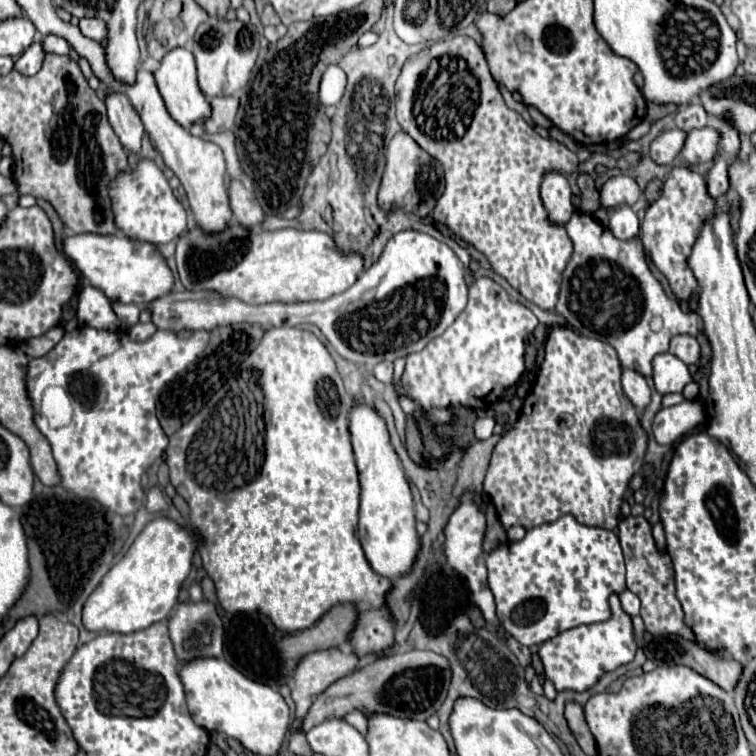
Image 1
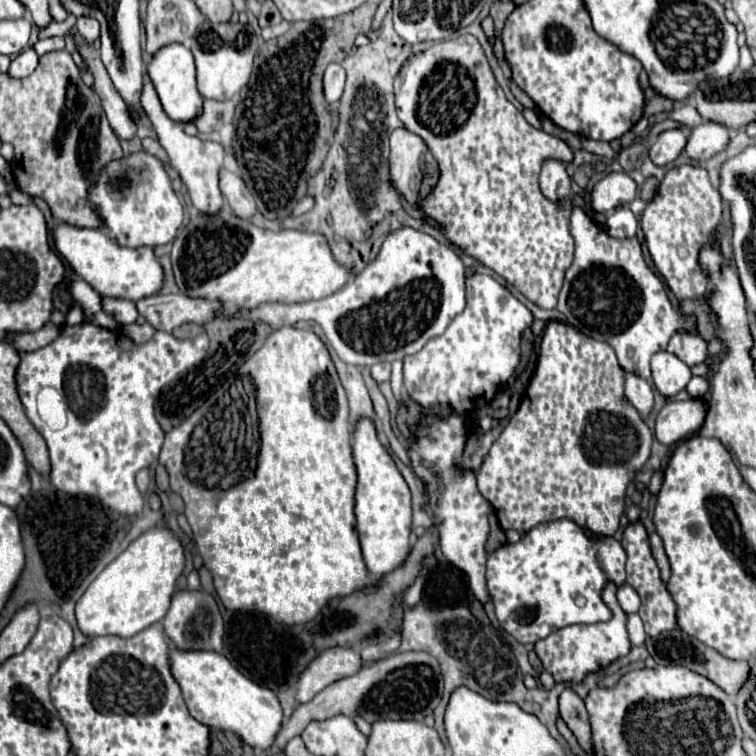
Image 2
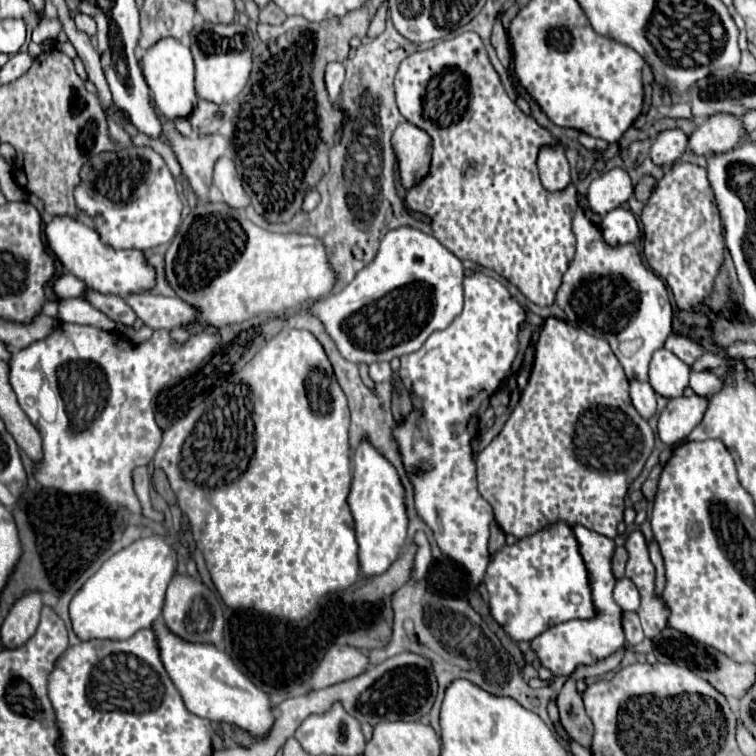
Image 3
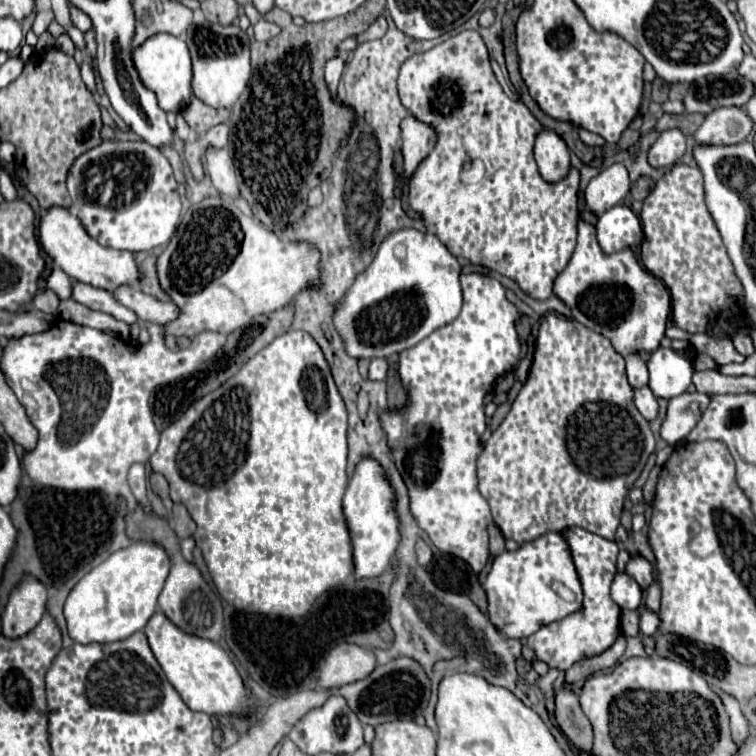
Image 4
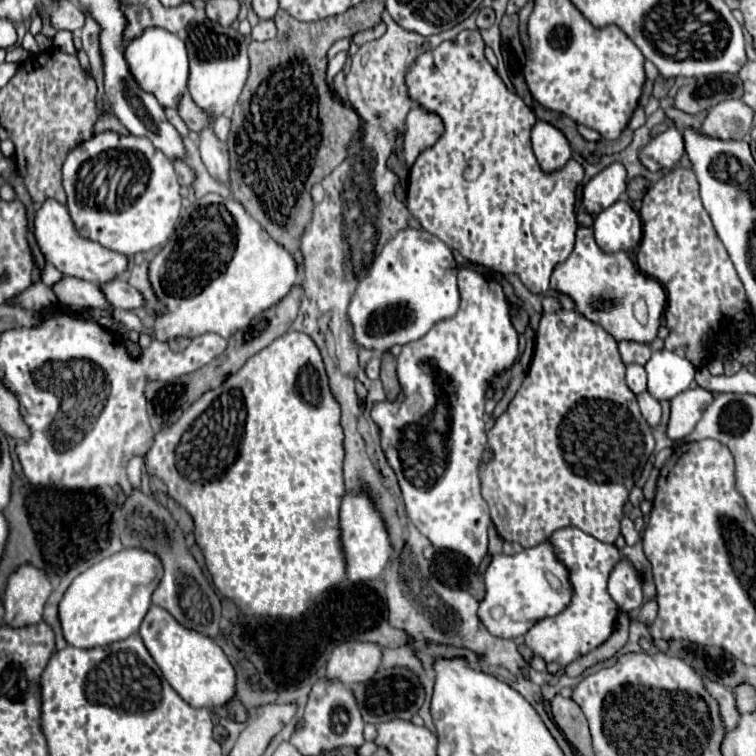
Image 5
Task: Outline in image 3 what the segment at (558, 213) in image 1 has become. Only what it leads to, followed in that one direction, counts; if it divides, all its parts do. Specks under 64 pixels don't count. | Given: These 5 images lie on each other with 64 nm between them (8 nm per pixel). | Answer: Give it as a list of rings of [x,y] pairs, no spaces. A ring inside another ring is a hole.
[[[560,142],[542,146],[538,152],[538,170],[540,180],[546,190],[562,190],[570,184],[570,166]]]

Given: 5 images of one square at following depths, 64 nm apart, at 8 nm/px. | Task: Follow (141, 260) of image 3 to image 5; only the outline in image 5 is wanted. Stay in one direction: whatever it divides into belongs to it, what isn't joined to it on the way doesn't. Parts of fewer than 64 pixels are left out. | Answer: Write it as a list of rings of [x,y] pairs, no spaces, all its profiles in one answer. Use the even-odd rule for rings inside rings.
[[[44,200],[34,216],[34,238],[38,248],[42,250],[46,262],[54,264],[62,274],[76,276],[82,280],[88,280],[92,284],[104,284],[116,276],[120,276],[126,270],[126,258],[118,252],[112,252],[96,242],[84,240],[78,236],[76,228],[72,226],[70,214],[64,204],[58,200]]]

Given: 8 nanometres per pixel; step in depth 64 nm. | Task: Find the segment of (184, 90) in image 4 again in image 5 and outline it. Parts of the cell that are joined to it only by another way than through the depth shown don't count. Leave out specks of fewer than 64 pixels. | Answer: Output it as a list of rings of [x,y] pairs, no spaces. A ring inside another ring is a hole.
[[[146,28],[138,38],[128,42],[124,58],[128,60],[128,70],[144,92],[154,94],[164,108],[178,106],[178,100],[188,84],[188,56],[184,42],[176,34],[164,32],[164,28]]]

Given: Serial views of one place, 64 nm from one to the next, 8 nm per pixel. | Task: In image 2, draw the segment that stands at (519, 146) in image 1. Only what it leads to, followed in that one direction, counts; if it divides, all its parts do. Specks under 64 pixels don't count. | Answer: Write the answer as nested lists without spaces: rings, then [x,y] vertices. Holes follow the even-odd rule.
[[[474,36],[444,40],[424,52],[412,54],[394,80],[394,94],[400,120],[410,132],[424,138],[440,168],[436,186],[424,198],[424,204],[420,204],[424,214],[440,224],[444,238],[462,250],[462,254],[498,272],[536,306],[556,308],[564,272],[574,256],[574,240],[568,230],[572,198],[564,202],[548,200],[538,188],[538,170],[546,158],[570,162],[572,150],[560,138],[530,126],[522,112],[506,100]],[[432,72],[436,72],[436,86],[432,84]]]

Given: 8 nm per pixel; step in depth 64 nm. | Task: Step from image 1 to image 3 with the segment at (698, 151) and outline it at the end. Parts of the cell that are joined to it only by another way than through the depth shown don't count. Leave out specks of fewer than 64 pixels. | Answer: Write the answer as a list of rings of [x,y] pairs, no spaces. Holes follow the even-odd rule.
[[[718,112],[710,118],[706,118],[690,136],[688,146],[700,154],[706,156],[710,152],[726,152],[738,146],[738,142],[746,136],[742,118]]]

